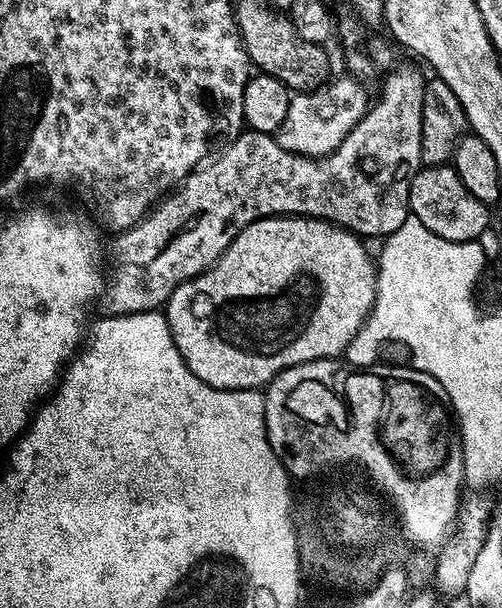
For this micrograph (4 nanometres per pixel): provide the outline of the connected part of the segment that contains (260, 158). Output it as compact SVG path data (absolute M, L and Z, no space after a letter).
M399 65L387 72L381 83L383 93L379 100L376 103L374 100L373 106L357 121L356 127L341 141L339 148L319 158L287 152L274 134L244 130L214 158L192 171L181 186L172 190L154 210L144 215L136 227L130 227L118 236L119 256L115 264L109 267L105 279L101 296L102 314L110 317L160 310L173 289L208 271L222 257L224 249L258 219L269 219L276 215L325 219L346 227L360 237L386 237L401 229L411 215L409 193L413 177L423 165L421 141L426 82L426 76L423 77L415 67Z

